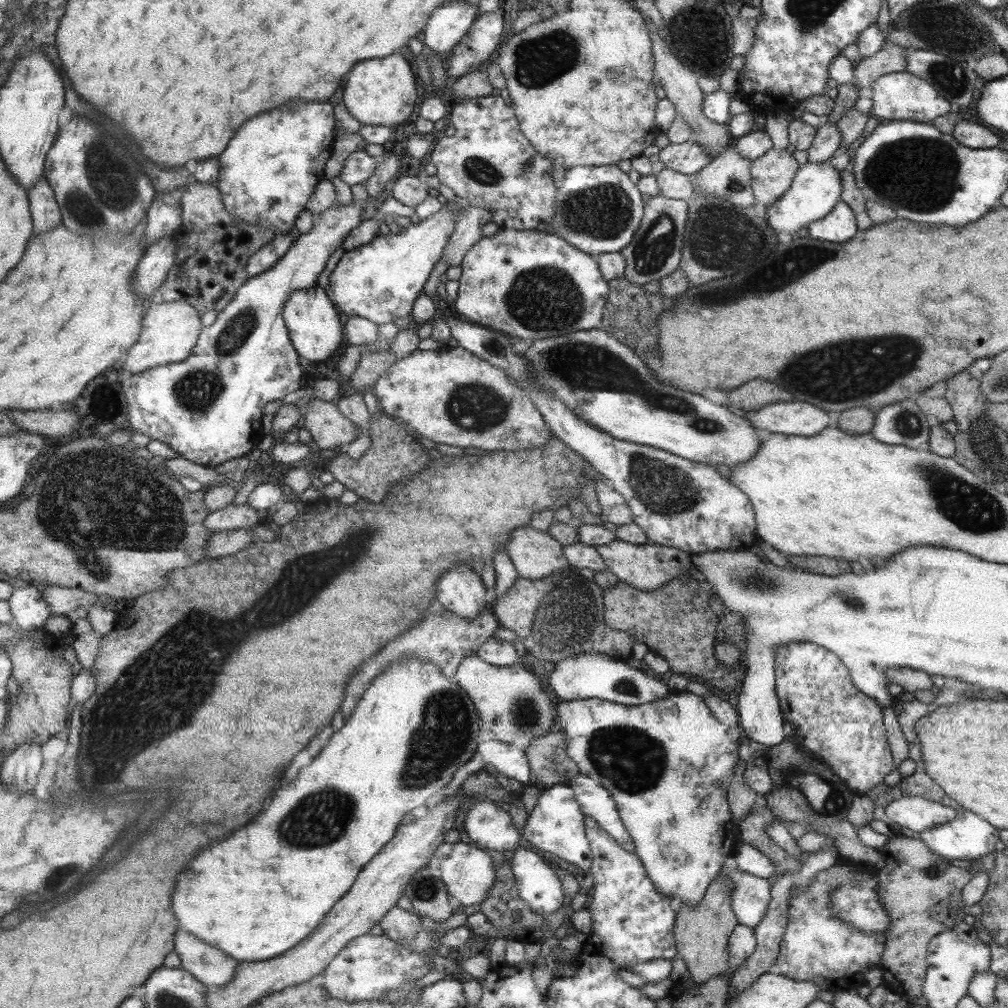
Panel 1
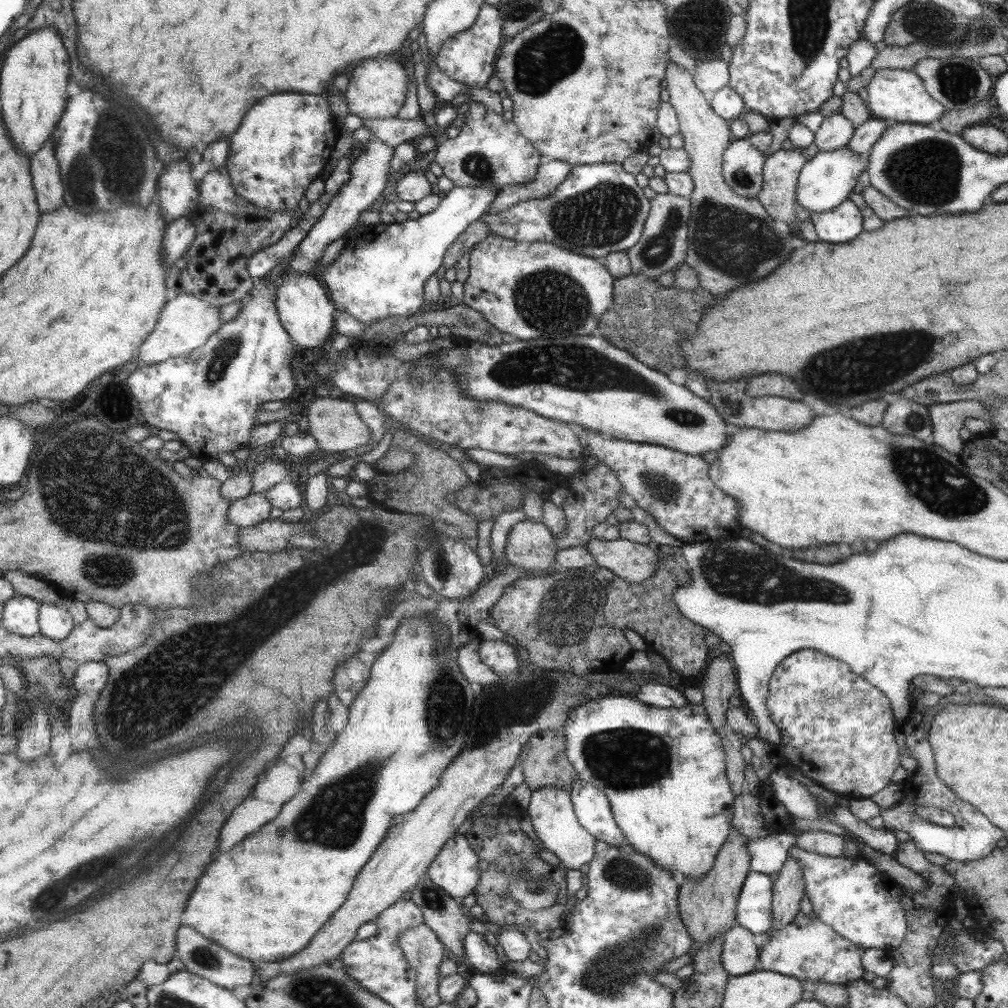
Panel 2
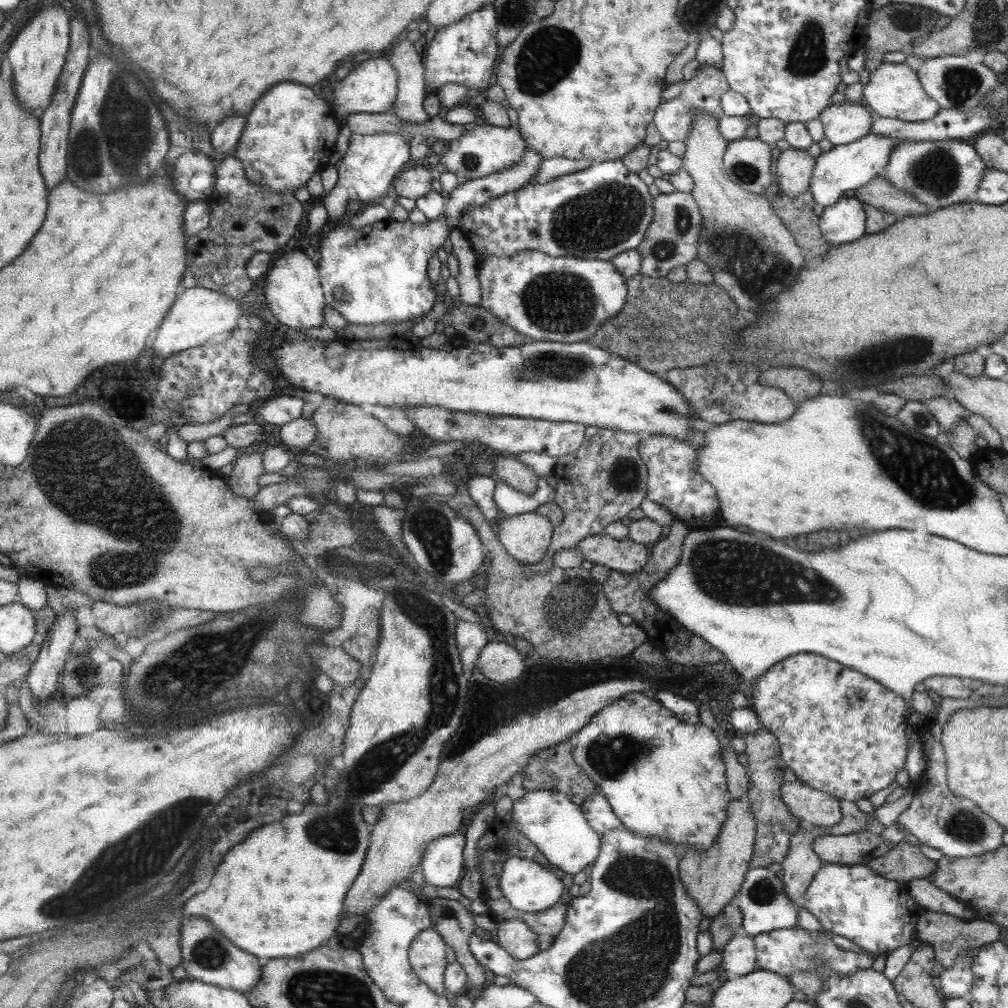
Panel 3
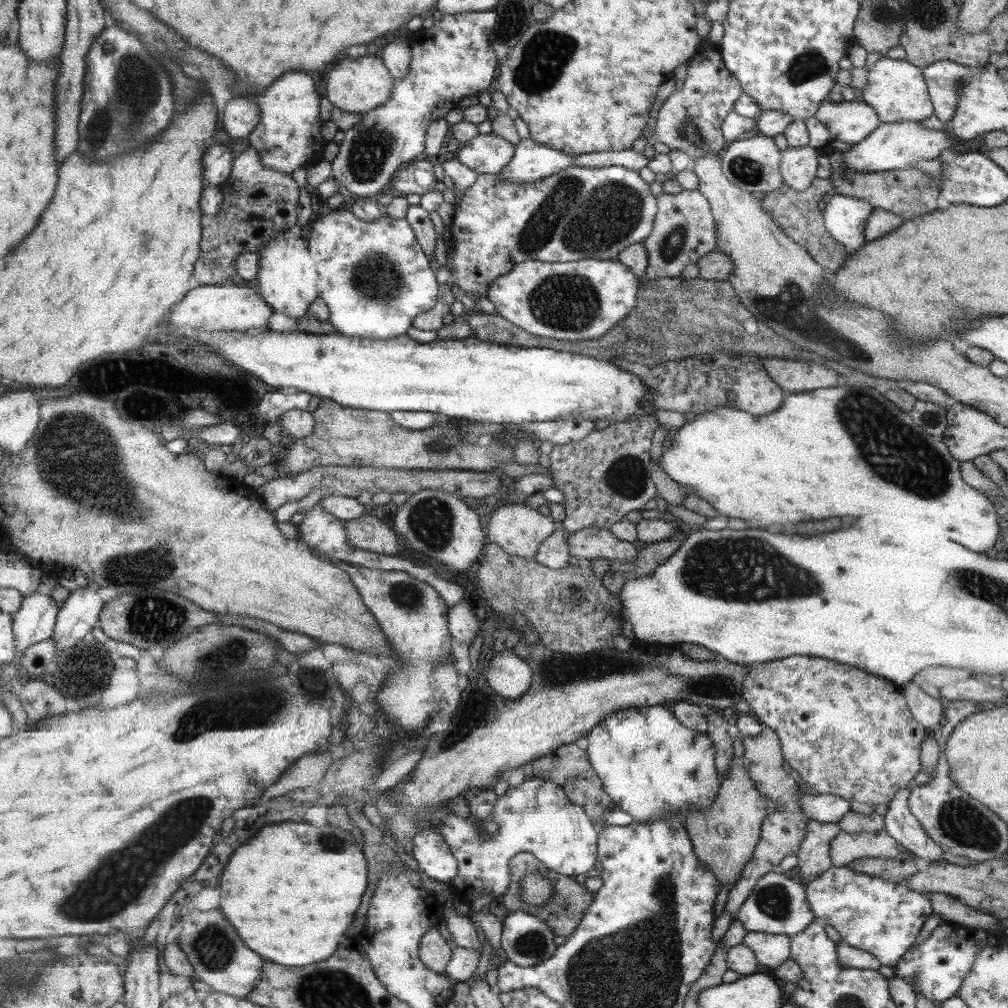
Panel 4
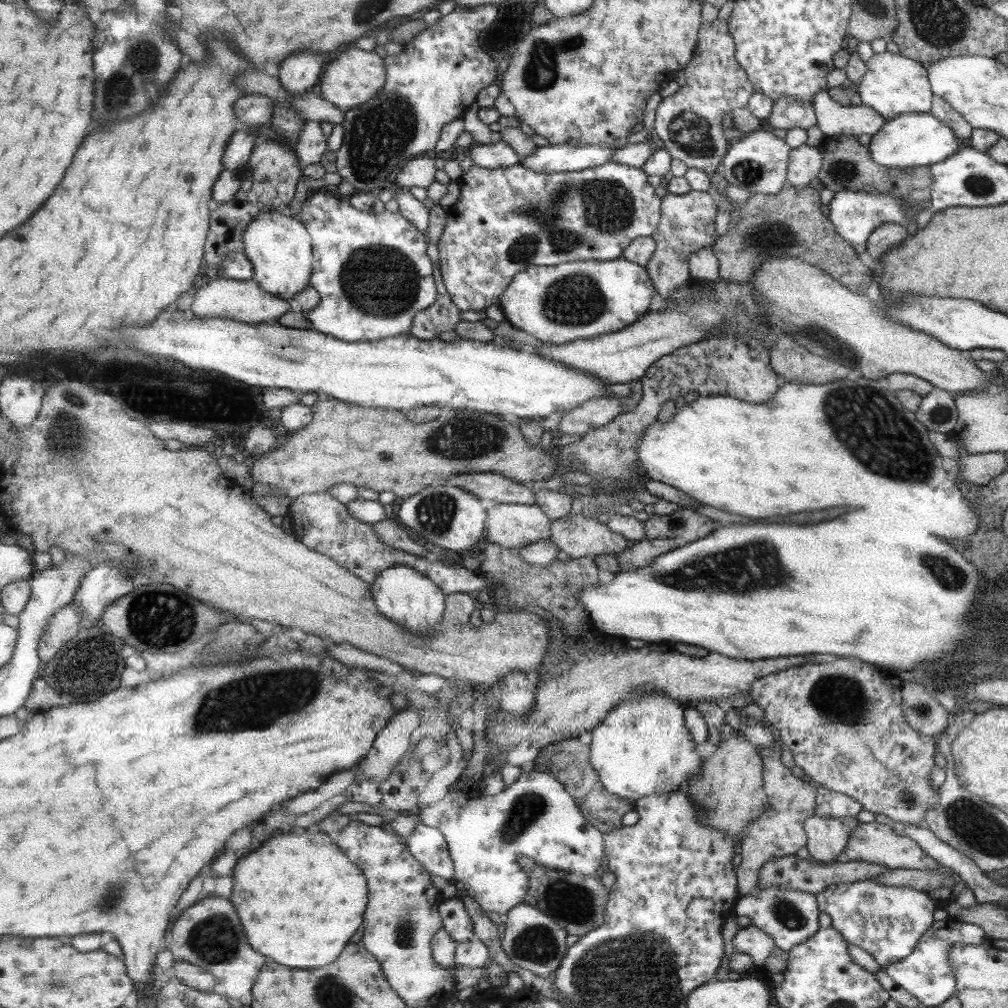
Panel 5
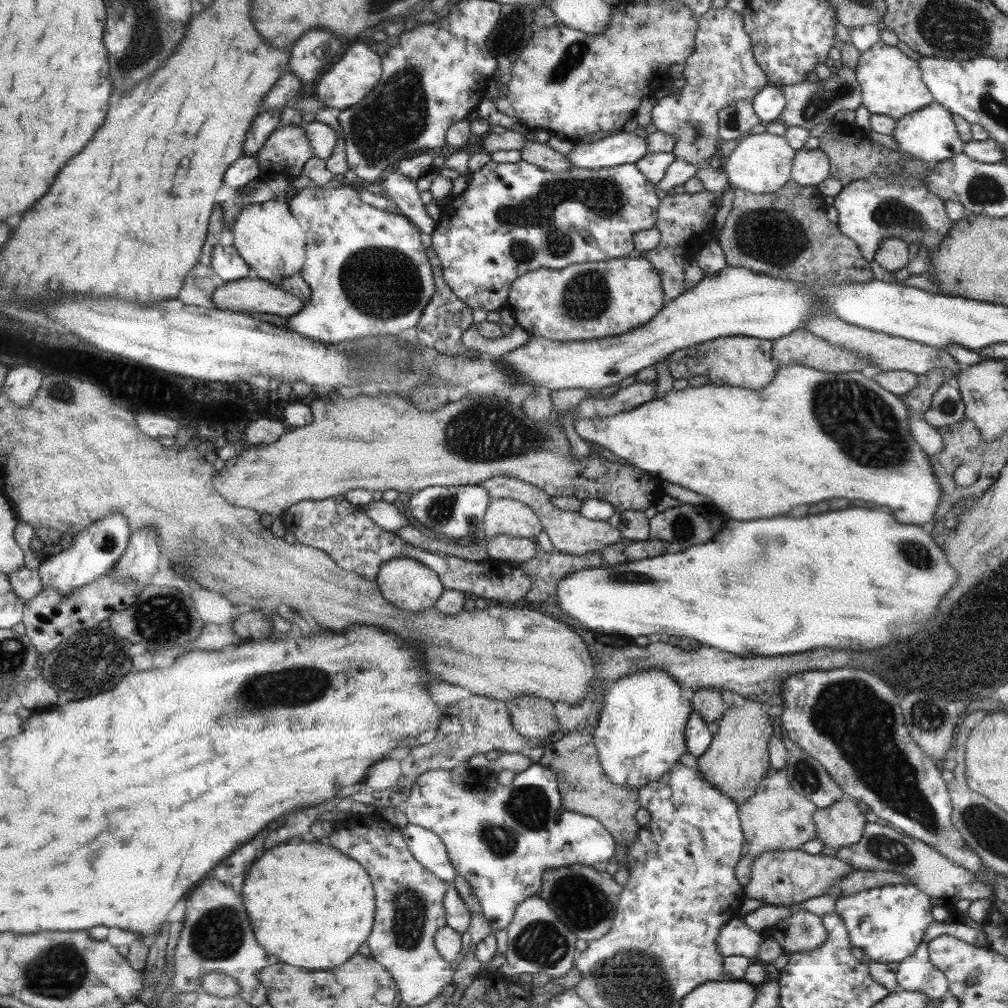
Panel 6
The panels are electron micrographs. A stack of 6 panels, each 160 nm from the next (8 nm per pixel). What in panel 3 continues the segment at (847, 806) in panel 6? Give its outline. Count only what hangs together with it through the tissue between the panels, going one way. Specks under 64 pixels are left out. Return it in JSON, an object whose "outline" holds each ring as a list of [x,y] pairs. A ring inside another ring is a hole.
{"outline":[[[802,822],[799,830],[792,836],[781,861],[780,880],[784,882],[785,897],[797,907],[803,907],[805,892],[812,883],[813,876],[821,868],[823,861],[812,851],[812,840],[816,836],[825,835],[824,827],[812,826]],[[803,828],[812,828],[805,831]]]}

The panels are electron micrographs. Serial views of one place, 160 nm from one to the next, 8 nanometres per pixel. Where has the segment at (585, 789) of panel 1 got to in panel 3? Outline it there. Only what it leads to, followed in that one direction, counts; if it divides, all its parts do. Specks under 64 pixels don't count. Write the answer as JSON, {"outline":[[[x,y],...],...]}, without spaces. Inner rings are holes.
{"outline":[[[599,792],[590,794],[583,799],[581,812],[583,812],[587,823],[597,833],[605,834],[611,830],[623,828],[621,822],[617,820],[615,813],[609,806],[607,798]]]}

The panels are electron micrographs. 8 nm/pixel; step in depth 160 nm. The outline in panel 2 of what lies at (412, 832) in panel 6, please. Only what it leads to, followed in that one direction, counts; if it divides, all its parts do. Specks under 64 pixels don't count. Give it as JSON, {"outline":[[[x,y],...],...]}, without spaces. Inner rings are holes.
{"outline":[[[464,835],[452,836],[426,873],[432,884],[461,906],[463,898],[475,892],[480,880],[479,857]]]}

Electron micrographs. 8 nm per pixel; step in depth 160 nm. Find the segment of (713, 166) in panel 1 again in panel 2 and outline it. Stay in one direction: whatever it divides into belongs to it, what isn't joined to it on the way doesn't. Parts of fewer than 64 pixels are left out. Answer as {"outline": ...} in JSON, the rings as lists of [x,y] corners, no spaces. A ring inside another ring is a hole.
{"outline":[[[733,138],[724,150],[721,176],[739,197],[755,199],[763,186],[764,155],[745,138]]]}

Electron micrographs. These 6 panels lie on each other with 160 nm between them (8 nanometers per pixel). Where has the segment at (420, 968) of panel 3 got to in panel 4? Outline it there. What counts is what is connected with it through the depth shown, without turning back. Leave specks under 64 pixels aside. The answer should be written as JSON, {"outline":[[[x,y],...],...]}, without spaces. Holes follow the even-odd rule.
{"outline":[[[431,928],[429,932],[425,932],[420,940],[419,952],[420,961],[425,968],[437,974],[444,974],[444,968],[450,959],[450,954],[450,946],[436,928]]]}

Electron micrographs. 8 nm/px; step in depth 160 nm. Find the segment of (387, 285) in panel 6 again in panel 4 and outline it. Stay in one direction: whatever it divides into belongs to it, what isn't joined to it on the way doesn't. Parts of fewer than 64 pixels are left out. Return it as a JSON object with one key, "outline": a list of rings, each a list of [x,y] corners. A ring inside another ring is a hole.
{"outline":[[[331,208],[327,215],[319,217],[314,223],[311,223],[306,229],[308,235],[308,249],[312,253],[313,259],[316,260],[317,272],[318,272],[318,294],[319,298],[326,304],[329,311],[327,322],[330,322],[335,328],[337,334],[345,336],[361,336],[374,339],[388,339],[405,334],[407,328],[411,326],[412,320],[417,315],[427,312],[430,308],[436,306],[435,304],[435,276],[433,276],[433,270],[429,266],[429,259],[424,254],[421,254],[421,250],[415,250],[415,233],[412,231],[412,227],[408,224],[405,218],[391,218],[389,216],[383,216],[375,219],[371,222],[363,222],[353,216],[351,211],[343,208]]]}

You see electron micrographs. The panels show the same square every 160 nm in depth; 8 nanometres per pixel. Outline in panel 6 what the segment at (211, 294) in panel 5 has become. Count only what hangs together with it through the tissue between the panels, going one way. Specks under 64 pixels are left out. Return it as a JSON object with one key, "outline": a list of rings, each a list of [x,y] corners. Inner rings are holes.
{"outline":[[[258,277],[225,282],[214,290],[212,301],[217,309],[276,314],[286,318],[295,315],[304,306],[300,297]]]}

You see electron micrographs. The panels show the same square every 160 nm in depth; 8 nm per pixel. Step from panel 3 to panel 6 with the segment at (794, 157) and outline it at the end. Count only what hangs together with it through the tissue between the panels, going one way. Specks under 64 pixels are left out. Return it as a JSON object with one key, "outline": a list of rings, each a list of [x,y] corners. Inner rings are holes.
{"outline":[[[799,149],[795,150],[795,158],[792,160],[791,179],[799,186],[816,186],[828,177],[828,155],[821,150]]]}

